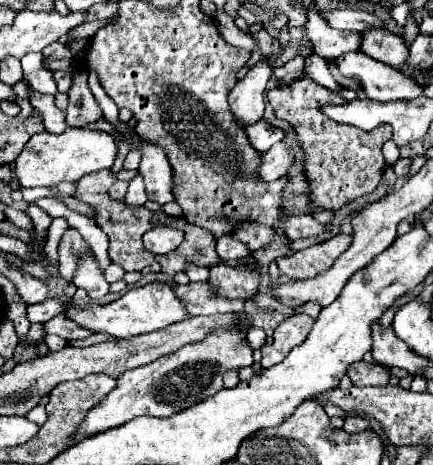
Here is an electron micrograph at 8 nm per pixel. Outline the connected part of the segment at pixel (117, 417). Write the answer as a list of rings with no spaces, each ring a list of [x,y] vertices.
[[[244,317],[244,331],[240,331],[240,335],[232,335],[232,331],[216,331],[204,341],[184,345],[178,351],[156,359],[154,363],[124,371],[116,379],[116,387],[86,413],[84,421],[72,435],[72,443],[78,443],[84,437],[102,433],[106,429],[114,429],[138,415],[168,417],[216,395],[222,389],[222,373],[226,369],[240,369],[254,363],[250,345],[246,343],[248,327],[250,323]]]

